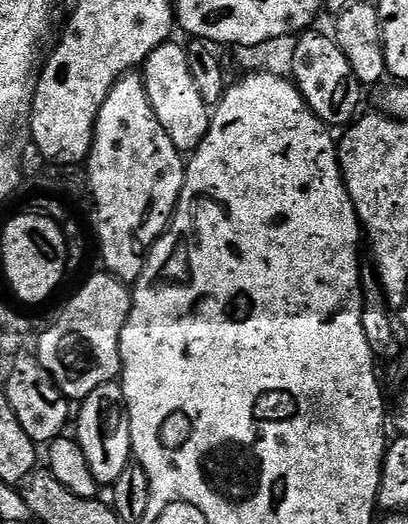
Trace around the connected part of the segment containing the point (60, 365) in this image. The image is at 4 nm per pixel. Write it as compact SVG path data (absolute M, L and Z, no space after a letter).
M99 273L85 280L84 287L34 347L42 368L50 372L69 400L82 400L94 388L102 388L102 384L117 381L120 376L120 337L132 311L132 290L113 274Z

